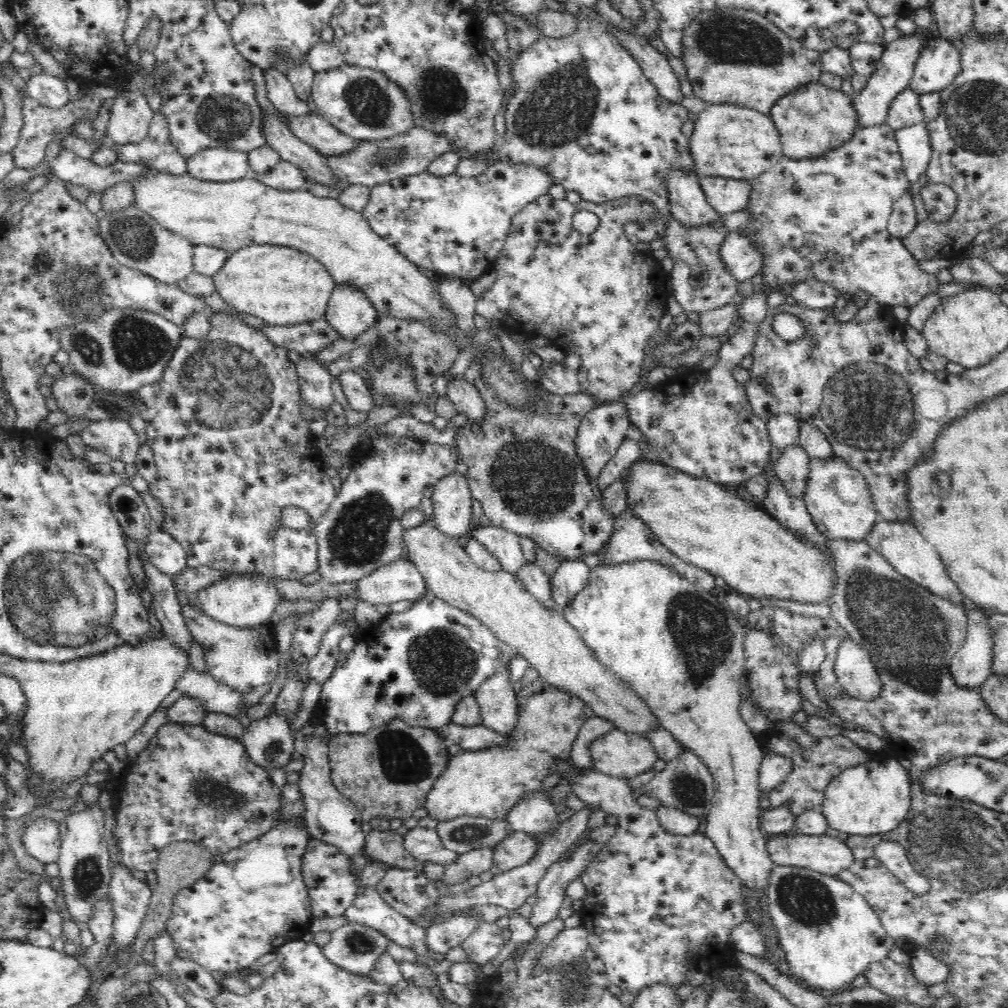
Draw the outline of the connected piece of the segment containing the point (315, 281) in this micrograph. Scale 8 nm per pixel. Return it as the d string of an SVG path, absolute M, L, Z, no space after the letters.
M251 244L236 249L211 278L216 293L230 308L278 326L323 318L335 288L330 273L318 260L298 249L271 244Z

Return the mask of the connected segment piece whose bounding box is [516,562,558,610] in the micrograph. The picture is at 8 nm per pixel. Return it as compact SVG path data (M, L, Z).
M527 562L516 574L520 577L528 592L533 594L544 608L558 610L556 601L552 597L551 578L544 571L533 563Z

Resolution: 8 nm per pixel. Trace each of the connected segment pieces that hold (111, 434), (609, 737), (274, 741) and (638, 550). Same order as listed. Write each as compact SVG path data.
M125 420L92 421L80 434L85 446L91 446L110 455L111 460L134 463L139 440L129 422Z
M618 728L591 740L588 749L593 769L627 780L650 771L658 759L644 735Z
M273 710L268 716L251 721L241 741L250 758L266 771L283 769L295 748L289 716Z
M626 510L620 514L620 516L614 519L614 528L610 542L608 542L609 548L602 554L598 555L604 565L605 564L623 564L630 563L631 561L648 560L654 563L661 563L666 567L674 569L674 571L681 574L686 580L693 583L702 584L706 592L714 593L714 578L713 574L702 568L694 567L692 564L684 562L684 560L678 559L678 556L672 555L663 544L654 537L652 530L642 520L634 517L630 511Z

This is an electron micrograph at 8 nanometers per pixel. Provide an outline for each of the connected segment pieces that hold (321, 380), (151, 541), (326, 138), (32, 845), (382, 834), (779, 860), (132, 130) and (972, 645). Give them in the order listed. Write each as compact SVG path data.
M311 353L304 354L297 362L300 396L311 410L324 412L335 402L330 388L333 377L326 366L318 364L311 356Z
M158 529L144 543L144 555L159 572L169 577L187 568L185 549L168 532Z
M312 111L301 115L289 114L286 116L286 124L292 134L322 156L346 154L358 142L352 136L342 134L329 120Z
M42 817L26 823L22 842L26 852L45 865L58 862L62 837L56 821Z
M371 830L367 833L364 851L391 867L402 870L423 871L424 863L414 858L404 847L404 835L398 830L386 832L386 830Z
M826 833L818 835L782 834L766 839L766 850L774 861L774 866L792 866L794 868L806 868L814 872L833 876L842 869L849 867L853 861L850 848L839 837L830 837Z
M122 92L109 110L108 140L118 145L130 145L140 143L148 136L153 110L141 92Z
M968 608L967 636L962 648L950 659L949 671L958 686L978 689L991 675L991 636L986 625L988 613Z

